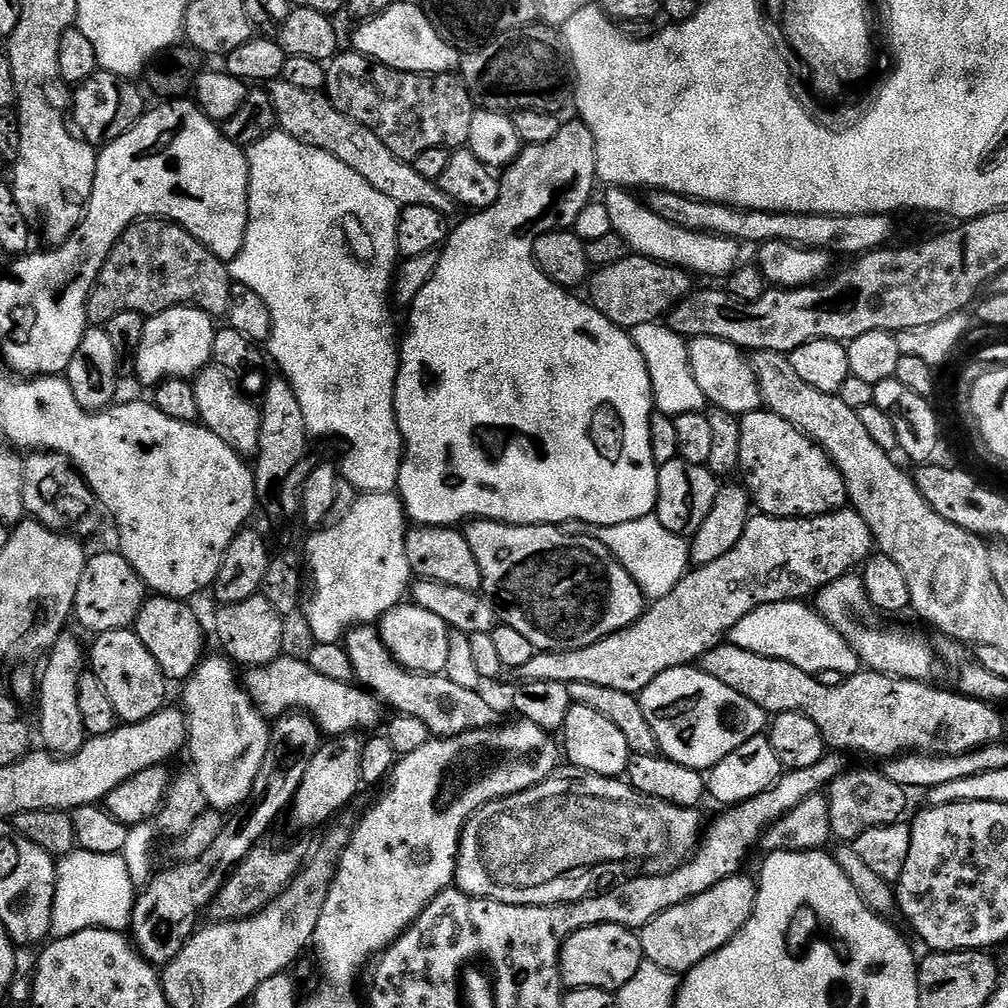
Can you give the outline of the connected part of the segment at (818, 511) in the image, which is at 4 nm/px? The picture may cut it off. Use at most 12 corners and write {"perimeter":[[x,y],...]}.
{"perimeter":[[767,410],[740,421],[742,484],[766,516],[849,503],[819,444]]}

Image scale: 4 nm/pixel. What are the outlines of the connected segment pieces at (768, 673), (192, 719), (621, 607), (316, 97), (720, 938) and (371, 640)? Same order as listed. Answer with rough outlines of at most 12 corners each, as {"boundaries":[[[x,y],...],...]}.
{"boundaries":[[[725,642],[702,670],[844,754],[965,756],[993,705],[861,670],[822,685]],[[232,661],[182,684],[186,752],[209,809],[247,801],[269,721]],[[550,524],[463,529],[497,621],[582,650],[643,614],[610,549]],[[271,85],[277,125],[401,206],[458,205],[323,91]],[[737,874],[639,929],[645,960],[683,974],[746,926]],[[375,627],[342,647],[359,687],[433,737],[491,728],[477,689],[401,668]]]}

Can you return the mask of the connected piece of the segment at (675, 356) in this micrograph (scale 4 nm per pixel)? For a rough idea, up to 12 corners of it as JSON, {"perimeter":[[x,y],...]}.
{"perimeter":[[664,326],[630,335],[650,374],[655,411],[704,412],[685,337]]}

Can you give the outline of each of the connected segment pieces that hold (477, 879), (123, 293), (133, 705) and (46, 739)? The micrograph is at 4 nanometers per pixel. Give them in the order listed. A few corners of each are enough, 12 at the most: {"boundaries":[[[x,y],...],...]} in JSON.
{"boundaries":[[[568,766],[482,806],[454,884],[575,904],[580,872],[661,876],[700,814]],[[136,221],[106,258],[88,323],[181,306],[224,318],[234,281],[179,224]],[[135,631],[101,632],[90,671],[121,721],[165,707],[164,671]],[[61,634],[38,676],[38,740],[54,756],[82,750],[78,682],[86,648]]]}

